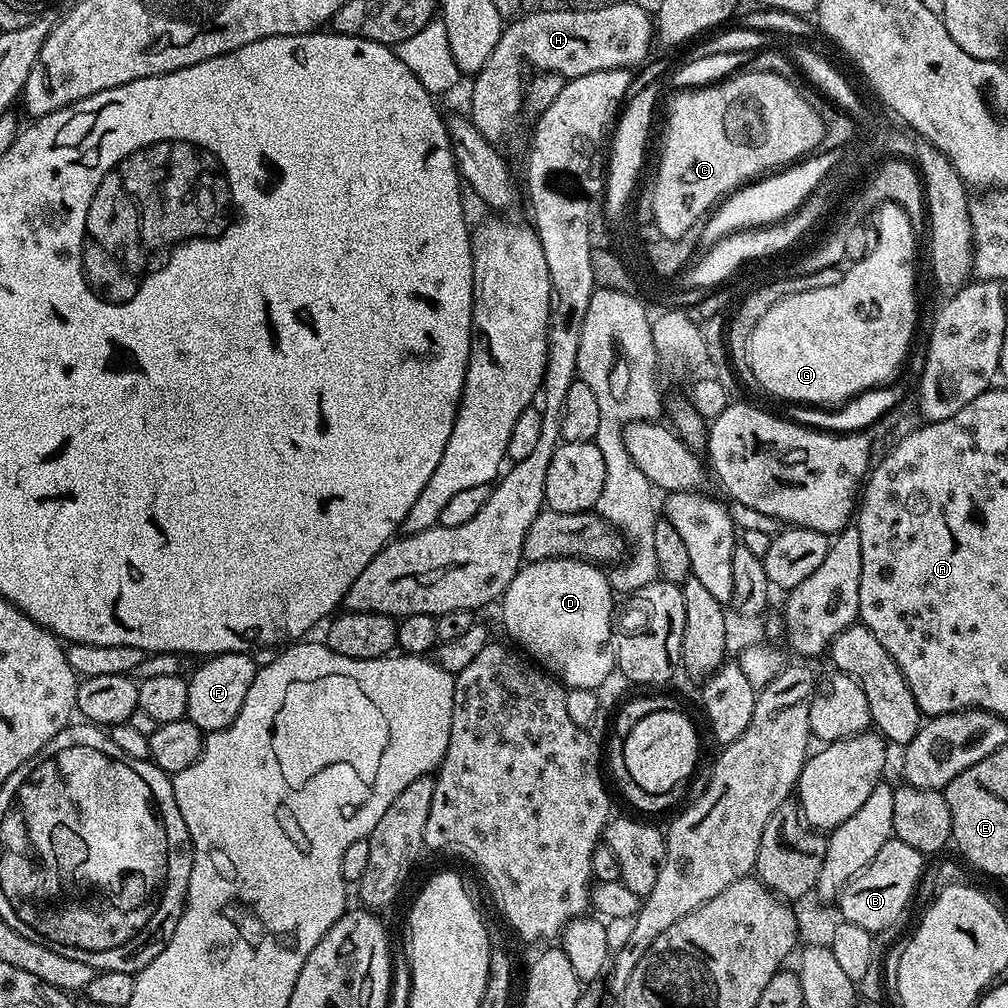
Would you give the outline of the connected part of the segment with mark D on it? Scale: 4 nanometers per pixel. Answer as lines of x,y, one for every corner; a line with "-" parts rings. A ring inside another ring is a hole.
559,556
553,560
534,560
517,570
516,577
504,591
504,609
500,616
504,619
505,630
508,631
507,639
517,649
527,653
539,667
555,676
561,684
568,688
596,690
599,689
599,684
607,682
608,675
616,668
616,650
609,643
614,636
612,599
614,593
610,576
601,565
574,556

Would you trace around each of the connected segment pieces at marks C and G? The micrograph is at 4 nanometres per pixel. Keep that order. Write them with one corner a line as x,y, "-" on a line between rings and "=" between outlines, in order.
776,70
766,73
740,72
719,83
709,84
707,87
693,87
691,90
684,90
676,94
672,105
668,108
668,129
664,132
664,149
660,152
660,165
656,168
656,185
652,188
652,194
650,193
650,201
653,206
651,223
655,225
657,233
668,230
670,234
678,234
683,227
688,226
688,223
694,224
699,219
705,219
724,197
729,196
736,189
743,188
745,184
817,151
824,134
824,120
820,117
817,105
815,103
812,105
786,77
779,76
778,72
=
885,200
875,209
876,226
874,225
875,244
860,260
851,265
849,272
845,271
834,286
822,286
818,290
806,290
798,294
789,294
777,304
772,304
766,314
754,326
754,330
748,335
748,359
746,367
752,371
752,376
772,396
781,396
784,400
801,400
804,404
828,404
827,406
840,406
845,402
857,397
870,388
884,386
893,379
895,372
901,371
908,355
908,347
912,341
912,334
916,330
918,317
916,317
916,232
917,225
910,222
906,210
894,202

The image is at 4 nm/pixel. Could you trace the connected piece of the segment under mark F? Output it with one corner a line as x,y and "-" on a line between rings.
223,652
221,656
209,656
193,670
192,676
187,677
188,693
186,694
186,710
188,711
187,719
194,722
194,726
198,726
200,731
207,734
209,732
217,732
226,726
230,726
230,722
234,722
234,718
238,718
238,710
242,710
242,702
246,702
246,694
250,690
250,682
254,682
257,661
252,661
253,657
247,652

